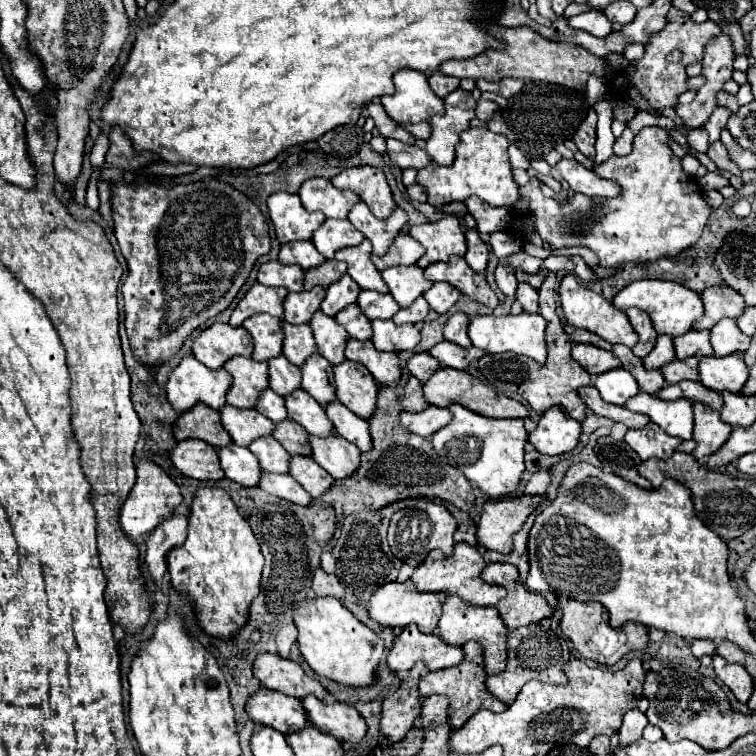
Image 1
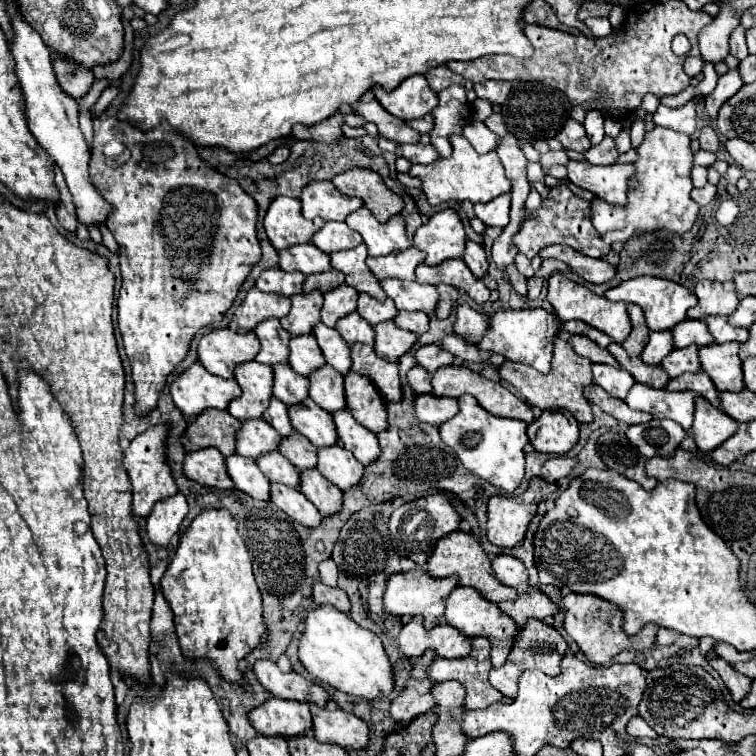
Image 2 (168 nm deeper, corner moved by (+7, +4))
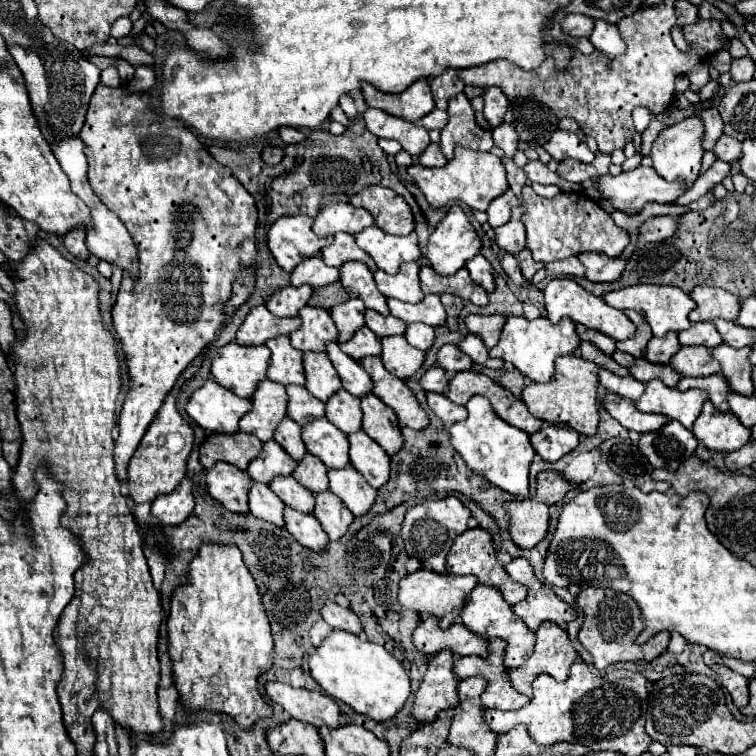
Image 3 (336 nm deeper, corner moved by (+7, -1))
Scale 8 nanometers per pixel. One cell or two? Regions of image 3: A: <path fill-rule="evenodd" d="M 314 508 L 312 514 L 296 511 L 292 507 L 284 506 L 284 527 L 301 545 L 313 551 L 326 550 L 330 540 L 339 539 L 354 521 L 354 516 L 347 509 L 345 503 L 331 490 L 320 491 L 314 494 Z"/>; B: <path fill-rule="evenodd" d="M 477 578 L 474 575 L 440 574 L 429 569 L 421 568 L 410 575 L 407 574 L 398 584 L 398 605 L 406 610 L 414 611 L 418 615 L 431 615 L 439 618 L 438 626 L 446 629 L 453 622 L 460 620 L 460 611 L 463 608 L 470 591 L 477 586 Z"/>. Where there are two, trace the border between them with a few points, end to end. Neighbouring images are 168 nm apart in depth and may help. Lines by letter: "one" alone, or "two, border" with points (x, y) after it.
A: two, border (312, 513), (320, 526), (330, 539)
B: one

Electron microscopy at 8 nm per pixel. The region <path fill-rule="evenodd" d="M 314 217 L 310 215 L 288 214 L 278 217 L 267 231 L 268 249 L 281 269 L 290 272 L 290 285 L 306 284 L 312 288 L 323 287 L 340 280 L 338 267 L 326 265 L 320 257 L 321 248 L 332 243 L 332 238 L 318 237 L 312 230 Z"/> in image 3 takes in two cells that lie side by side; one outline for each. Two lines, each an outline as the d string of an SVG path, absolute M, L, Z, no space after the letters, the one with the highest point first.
M288 214L278 217L267 231L268 249L281 269L293 271L307 257L320 256L321 248L332 243L332 238L318 237L312 230L314 217Z
M320 256L307 257L290 272L290 285L306 284L312 288L323 287L340 280L338 267L326 265Z

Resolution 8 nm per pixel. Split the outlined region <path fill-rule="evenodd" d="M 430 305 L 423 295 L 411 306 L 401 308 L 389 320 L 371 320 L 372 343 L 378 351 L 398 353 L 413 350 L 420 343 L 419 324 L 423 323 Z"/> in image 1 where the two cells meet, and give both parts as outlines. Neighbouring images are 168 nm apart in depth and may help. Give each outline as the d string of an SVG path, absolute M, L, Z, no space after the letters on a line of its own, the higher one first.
M420 295L420 297L416 298L416 301L412 302L411 306L401 308L391 319L396 325L419 325L423 323L430 310L430 305L428 305L423 295Z
M392 319L371 320L372 343L378 351L398 353L413 350L420 343L418 325L396 325Z

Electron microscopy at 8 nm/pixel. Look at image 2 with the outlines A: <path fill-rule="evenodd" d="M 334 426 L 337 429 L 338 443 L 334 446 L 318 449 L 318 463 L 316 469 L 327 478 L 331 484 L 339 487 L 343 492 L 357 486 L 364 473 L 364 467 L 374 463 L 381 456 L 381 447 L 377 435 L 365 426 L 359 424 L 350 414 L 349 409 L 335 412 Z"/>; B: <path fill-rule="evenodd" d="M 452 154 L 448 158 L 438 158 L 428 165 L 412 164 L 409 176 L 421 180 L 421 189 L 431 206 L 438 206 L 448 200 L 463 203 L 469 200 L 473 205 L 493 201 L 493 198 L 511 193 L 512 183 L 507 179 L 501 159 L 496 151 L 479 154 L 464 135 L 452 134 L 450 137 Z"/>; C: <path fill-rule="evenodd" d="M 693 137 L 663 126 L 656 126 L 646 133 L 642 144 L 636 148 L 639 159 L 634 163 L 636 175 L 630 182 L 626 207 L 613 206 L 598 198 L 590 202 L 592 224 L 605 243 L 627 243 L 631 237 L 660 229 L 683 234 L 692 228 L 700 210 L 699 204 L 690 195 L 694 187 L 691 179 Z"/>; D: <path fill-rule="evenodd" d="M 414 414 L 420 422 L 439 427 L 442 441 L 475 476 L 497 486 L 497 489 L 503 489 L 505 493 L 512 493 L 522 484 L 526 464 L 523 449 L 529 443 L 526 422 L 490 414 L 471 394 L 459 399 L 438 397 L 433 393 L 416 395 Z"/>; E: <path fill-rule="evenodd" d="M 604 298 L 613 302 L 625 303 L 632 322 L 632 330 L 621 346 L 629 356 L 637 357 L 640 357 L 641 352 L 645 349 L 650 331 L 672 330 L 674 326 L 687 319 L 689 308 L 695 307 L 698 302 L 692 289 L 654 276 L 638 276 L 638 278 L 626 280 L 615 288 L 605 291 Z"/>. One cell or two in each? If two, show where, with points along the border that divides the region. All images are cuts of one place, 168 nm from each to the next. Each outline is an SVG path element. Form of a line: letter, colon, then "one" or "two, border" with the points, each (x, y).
A: two, border (338, 443), (343, 445), (363, 467)
B: one
C: one
D: two, border (458, 399), (459, 409), (457, 412), (439, 427)
E: two, border (626, 305), (630, 302), (636, 303), (642, 309), (646, 326), (650, 330)

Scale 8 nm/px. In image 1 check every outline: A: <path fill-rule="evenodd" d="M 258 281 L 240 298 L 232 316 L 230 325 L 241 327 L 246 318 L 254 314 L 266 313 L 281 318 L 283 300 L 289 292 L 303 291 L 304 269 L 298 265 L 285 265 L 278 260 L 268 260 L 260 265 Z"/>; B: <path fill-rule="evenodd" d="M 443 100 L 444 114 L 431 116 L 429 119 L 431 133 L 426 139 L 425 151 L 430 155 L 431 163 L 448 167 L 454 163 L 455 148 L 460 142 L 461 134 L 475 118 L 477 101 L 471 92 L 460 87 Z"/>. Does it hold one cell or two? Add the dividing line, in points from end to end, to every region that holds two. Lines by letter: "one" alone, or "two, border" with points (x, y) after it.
A: two, border (258, 281), (266, 285), (281, 285), (289, 291)
B: one

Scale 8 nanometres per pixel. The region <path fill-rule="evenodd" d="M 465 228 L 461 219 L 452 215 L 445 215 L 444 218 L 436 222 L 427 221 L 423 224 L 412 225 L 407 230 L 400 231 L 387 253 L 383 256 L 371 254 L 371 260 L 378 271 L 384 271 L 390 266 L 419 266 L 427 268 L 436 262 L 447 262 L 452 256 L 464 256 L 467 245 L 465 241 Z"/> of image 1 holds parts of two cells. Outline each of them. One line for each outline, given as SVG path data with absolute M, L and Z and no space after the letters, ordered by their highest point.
M445 215L436 222L412 225L407 230L410 237L425 249L424 256L415 264L420 268L425 269L436 262L447 262L455 255L464 256L467 250L464 224L456 216Z
M408 230L398 233L387 253L383 256L371 254L371 260L378 271L384 271L390 266L411 266L424 256L425 249L414 238L410 237Z

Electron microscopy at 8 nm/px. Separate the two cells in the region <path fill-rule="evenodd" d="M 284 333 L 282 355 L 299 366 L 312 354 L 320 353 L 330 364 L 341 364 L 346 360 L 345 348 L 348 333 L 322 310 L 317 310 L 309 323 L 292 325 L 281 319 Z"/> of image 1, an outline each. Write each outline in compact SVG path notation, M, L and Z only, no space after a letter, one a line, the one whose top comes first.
M317 310L309 321L310 329L320 353L330 364L341 364L346 360L345 348L348 333L336 322L335 317L328 317L322 310Z
M281 319L281 327L284 333L282 355L292 364L300 367L309 356L317 353L317 344L309 323L292 325Z

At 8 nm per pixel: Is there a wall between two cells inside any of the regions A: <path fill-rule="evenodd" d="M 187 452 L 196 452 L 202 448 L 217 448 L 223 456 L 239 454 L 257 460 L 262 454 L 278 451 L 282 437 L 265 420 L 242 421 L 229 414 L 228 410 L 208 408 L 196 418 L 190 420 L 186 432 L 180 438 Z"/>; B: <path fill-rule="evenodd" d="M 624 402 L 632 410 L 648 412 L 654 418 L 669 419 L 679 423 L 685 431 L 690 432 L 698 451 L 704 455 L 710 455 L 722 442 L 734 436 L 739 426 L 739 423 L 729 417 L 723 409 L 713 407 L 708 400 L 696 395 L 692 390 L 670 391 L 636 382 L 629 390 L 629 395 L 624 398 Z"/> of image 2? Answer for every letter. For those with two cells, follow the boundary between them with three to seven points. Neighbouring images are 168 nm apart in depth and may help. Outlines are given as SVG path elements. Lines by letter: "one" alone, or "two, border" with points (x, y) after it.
A: two, border (243, 421), (236, 434), (236, 453)
B: two, border (696, 395), (693, 413), (690, 431)

